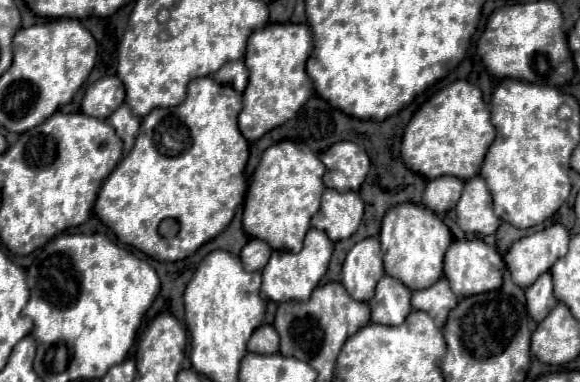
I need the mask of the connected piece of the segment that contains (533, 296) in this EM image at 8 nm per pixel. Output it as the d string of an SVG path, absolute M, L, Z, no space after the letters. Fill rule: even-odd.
M549 272L539 276L539 280L535 280L535 284L531 284L531 288L525 290L525 294L527 294L527 310L535 322L541 322L557 304Z

